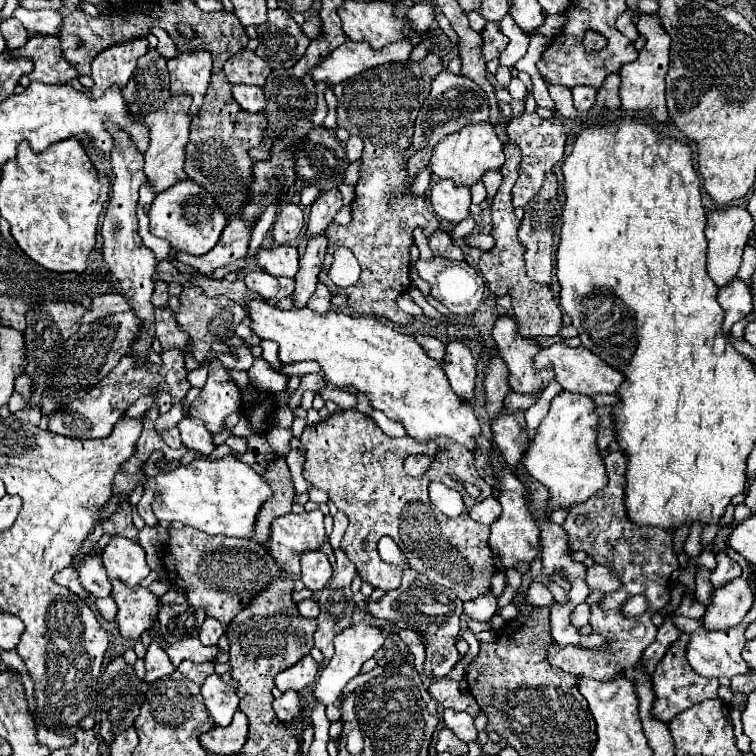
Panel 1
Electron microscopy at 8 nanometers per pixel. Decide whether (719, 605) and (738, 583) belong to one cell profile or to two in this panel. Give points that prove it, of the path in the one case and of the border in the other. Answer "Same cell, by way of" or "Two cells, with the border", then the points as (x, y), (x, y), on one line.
Same cell, by way of (731, 595)

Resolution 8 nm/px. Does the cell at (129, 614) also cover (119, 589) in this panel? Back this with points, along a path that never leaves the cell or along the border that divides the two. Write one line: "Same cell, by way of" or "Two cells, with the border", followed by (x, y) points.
Same cell, by way of (122, 605)

